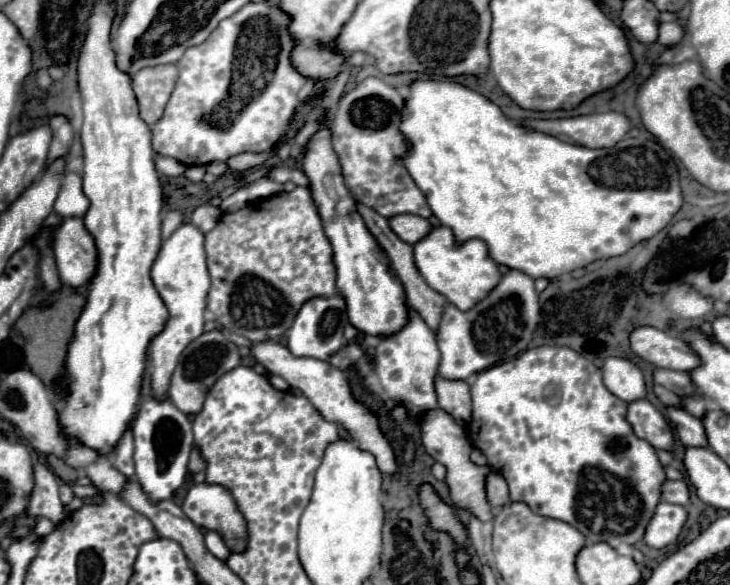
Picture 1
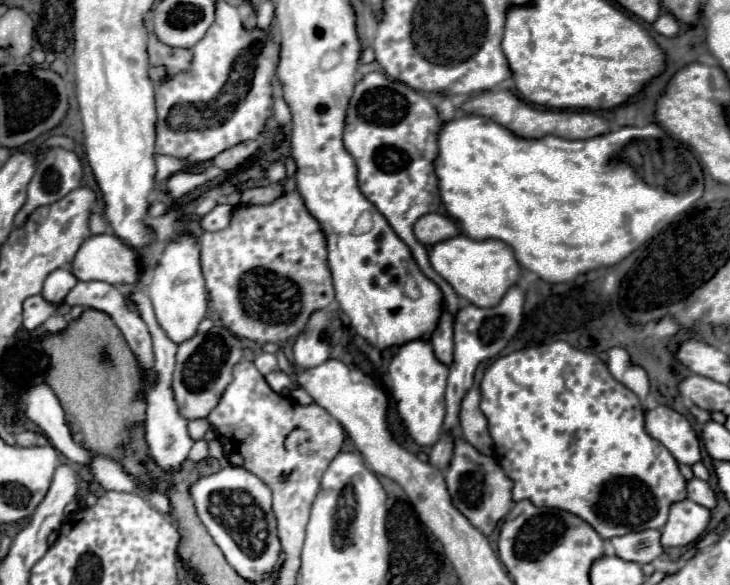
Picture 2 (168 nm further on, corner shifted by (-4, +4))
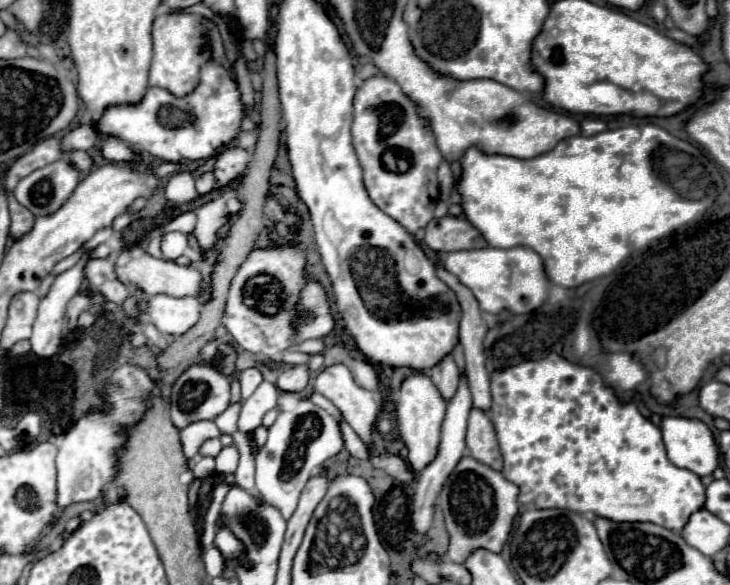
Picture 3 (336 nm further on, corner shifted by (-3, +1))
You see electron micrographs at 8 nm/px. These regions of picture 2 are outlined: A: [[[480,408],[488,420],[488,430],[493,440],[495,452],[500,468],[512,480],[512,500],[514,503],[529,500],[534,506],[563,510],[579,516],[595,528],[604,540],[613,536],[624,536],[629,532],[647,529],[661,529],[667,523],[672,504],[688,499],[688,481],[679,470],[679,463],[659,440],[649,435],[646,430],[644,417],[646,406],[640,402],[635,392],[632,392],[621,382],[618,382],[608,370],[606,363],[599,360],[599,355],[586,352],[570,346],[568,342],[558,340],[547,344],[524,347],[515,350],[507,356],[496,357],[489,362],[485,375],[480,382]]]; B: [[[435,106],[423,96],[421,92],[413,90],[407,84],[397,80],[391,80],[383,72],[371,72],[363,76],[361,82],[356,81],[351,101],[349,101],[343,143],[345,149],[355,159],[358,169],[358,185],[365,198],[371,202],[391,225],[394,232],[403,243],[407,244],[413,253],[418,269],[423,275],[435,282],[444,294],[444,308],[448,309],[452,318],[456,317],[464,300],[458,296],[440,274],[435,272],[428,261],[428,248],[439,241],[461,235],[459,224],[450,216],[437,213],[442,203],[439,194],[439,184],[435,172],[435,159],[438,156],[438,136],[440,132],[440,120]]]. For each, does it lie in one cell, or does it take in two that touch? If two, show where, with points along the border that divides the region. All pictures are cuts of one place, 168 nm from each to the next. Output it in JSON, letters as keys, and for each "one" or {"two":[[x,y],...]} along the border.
{"A":"one","B":{"two":[[436,213],[425,213],[413,225],[414,236],[427,248]]}}

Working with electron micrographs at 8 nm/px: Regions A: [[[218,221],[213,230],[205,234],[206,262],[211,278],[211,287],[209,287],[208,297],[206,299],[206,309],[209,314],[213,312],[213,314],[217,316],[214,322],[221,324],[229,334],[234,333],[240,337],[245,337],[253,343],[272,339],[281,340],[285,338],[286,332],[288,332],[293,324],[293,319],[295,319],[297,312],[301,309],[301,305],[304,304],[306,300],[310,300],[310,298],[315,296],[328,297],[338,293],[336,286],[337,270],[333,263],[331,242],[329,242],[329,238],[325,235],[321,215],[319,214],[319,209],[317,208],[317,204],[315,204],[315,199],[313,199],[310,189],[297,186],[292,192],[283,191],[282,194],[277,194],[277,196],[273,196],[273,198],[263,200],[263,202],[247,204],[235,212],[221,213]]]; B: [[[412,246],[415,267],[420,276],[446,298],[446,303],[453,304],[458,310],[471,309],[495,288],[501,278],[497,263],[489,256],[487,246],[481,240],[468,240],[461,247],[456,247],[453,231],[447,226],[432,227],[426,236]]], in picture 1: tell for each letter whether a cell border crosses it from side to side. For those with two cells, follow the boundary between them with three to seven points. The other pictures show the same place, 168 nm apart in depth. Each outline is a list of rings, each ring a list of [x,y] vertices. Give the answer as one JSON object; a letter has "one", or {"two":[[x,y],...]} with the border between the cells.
{"A":"one","B":"one"}

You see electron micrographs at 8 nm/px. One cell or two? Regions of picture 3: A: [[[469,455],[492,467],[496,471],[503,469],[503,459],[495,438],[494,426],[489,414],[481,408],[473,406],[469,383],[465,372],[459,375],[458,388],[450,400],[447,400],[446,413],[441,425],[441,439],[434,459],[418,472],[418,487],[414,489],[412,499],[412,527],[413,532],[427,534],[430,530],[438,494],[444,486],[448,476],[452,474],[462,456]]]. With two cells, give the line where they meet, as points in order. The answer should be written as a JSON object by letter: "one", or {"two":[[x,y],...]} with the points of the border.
{"A":{"two":[[472,405],[467,416],[464,436],[465,451],[467,453]]}}

